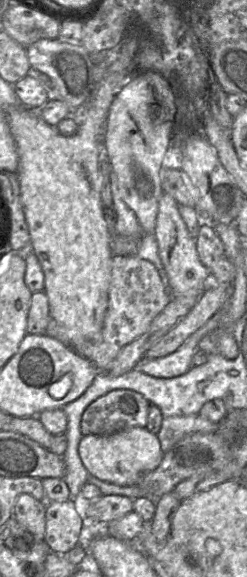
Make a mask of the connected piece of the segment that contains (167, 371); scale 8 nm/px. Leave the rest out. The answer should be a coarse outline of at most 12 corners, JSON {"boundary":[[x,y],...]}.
{"boundary":[[219,312],[174,352],[143,358],[137,368],[157,378],[186,373],[200,340],[218,328]]}

